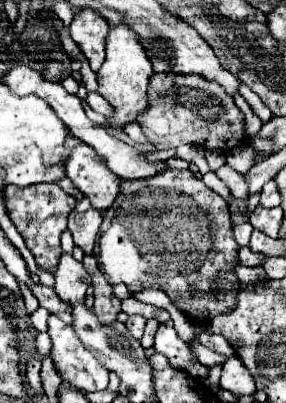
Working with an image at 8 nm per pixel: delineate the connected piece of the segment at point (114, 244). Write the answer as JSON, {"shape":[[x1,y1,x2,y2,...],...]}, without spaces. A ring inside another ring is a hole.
{"shape":[[162,170,150,178,140,180,120,178,120,194,116,196,114,204,104,210,96,256,106,280,112,286,118,284,118,272,138,272,138,278,144,278,144,288,148,286,164,290,180,312,208,322,214,314,230,310,230,306,234,306,236,290,232,290,232,282,236,276,232,274,232,268,238,264,236,252,238,244,232,236,232,222,226,200,206,188,204,182,194,178,190,170],[216,278,220,278,218,290,212,286,216,284]]}

